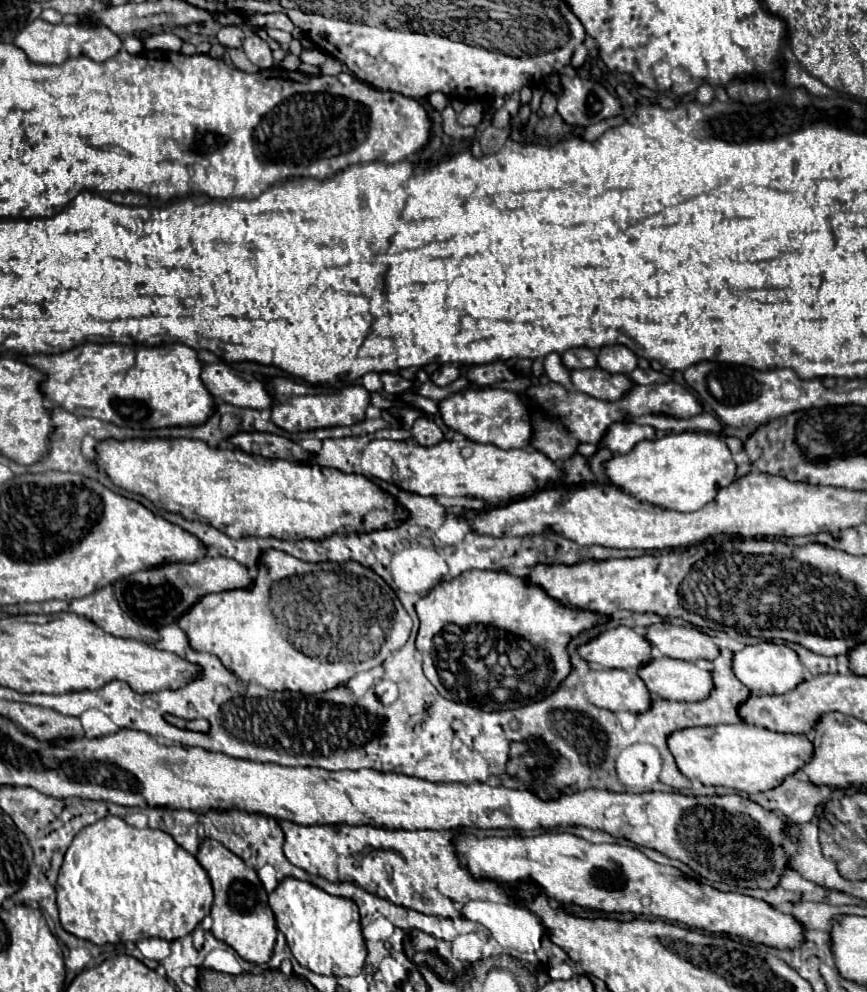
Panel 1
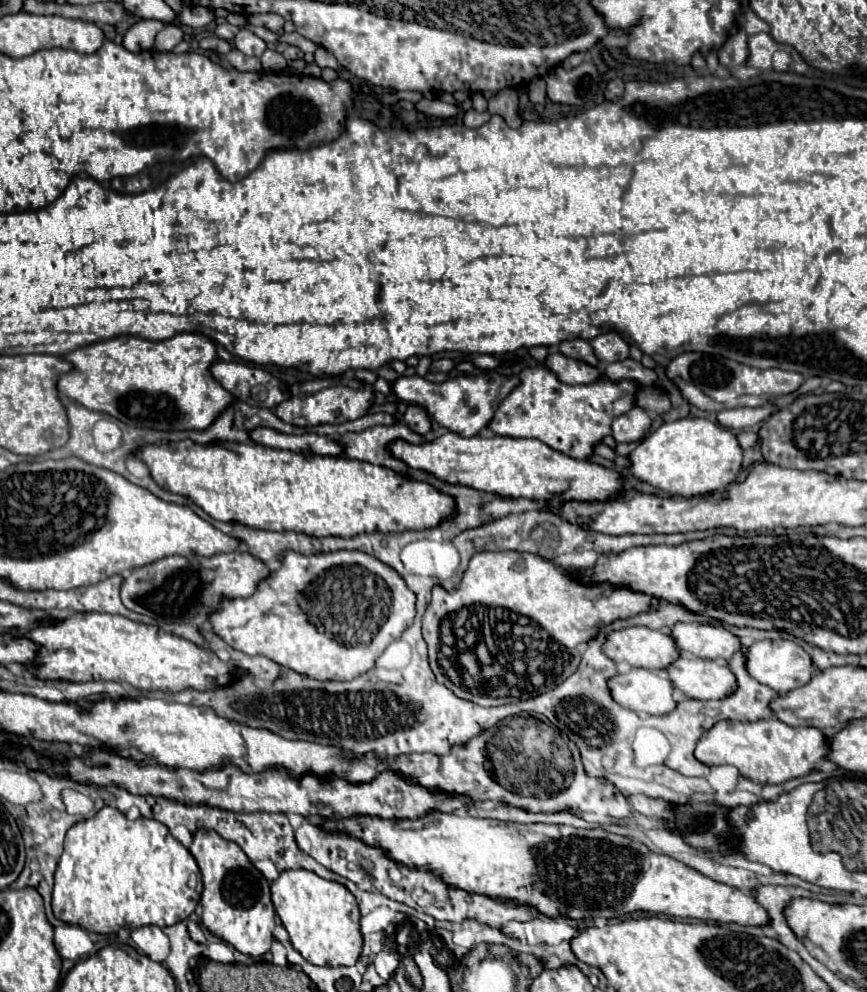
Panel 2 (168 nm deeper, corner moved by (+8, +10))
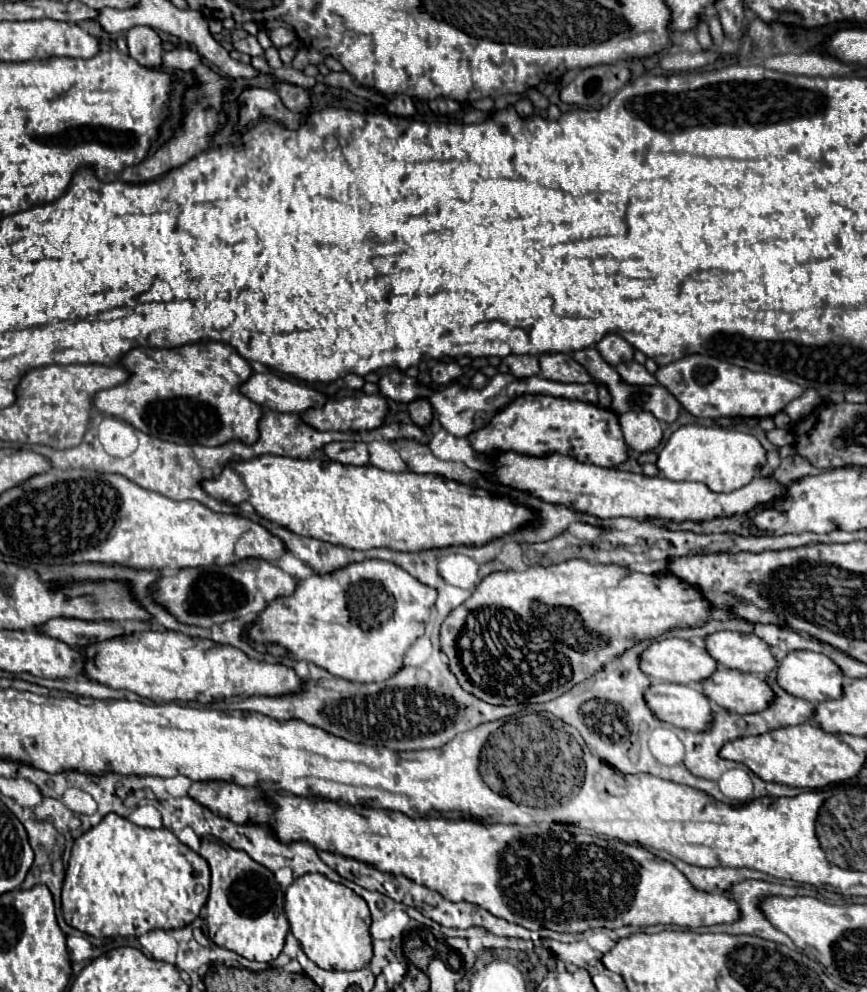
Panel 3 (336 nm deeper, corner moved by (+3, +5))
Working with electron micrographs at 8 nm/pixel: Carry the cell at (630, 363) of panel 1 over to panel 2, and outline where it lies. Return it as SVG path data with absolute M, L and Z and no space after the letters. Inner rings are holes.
M605 332L591 340L591 346L597 358L605 364L617 362L621 358L629 358L629 344L617 332Z

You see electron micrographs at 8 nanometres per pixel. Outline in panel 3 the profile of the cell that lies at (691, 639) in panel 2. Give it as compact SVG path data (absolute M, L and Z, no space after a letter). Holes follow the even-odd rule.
M716 631L704 639L704 649L716 663L752 675L768 675L778 665L768 645L752 633Z

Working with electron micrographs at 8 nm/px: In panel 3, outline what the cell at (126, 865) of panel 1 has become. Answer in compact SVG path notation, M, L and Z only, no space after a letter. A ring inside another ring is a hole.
M110 813L74 841L62 887L62 915L70 927L92 937L140 937L152 929L170 931L190 925L204 907L208 889L208 863L190 847L180 843L170 829L144 829L116 813Z

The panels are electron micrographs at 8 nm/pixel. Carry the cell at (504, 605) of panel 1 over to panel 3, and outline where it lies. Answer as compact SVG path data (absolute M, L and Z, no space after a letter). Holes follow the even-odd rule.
M570 559L570 561L562 561L556 565L532 565L526 571L494 571L490 575L486 575L480 585L476 587L476 591L472 593L470 599L466 599L460 607L452 609L450 615L444 619L442 627L440 627L440 647L442 653L448 657L448 665L452 675L458 679L458 685L472 693L474 697L490 703L490 705L520 705L520 703L544 703L544 701L552 701L556 697L560 697L562 693L566 693L568 689L572 689L576 683L592 677L606 661L618 657L620 653L624 653L628 647L632 647L634 643L642 641L642 639L650 639L650 637L658 637L664 631L668 631L670 627L696 627L702 625L706 621L706 615L710 611L708 601L690 585L686 585L684 581L680 581L674 575L644 575L644 573L636 573L630 571L626 567L620 565L600 565L600 563L588 563L582 559Z

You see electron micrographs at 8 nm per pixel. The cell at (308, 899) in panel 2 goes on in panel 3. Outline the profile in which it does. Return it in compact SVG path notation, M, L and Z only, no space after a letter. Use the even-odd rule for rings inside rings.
M306 873L292 881L284 895L284 911L292 935L300 941L302 951L322 969L358 971L372 959L370 911L362 897L342 883L334 883L320 873Z

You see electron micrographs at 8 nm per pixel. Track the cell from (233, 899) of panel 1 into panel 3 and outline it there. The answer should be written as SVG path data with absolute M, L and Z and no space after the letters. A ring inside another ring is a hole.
M202 837L198 851L210 865L212 883L206 903L208 937L250 961L274 961L288 935L288 919L284 919L284 893L276 883L274 873L250 859L244 851L232 849L214 837Z

